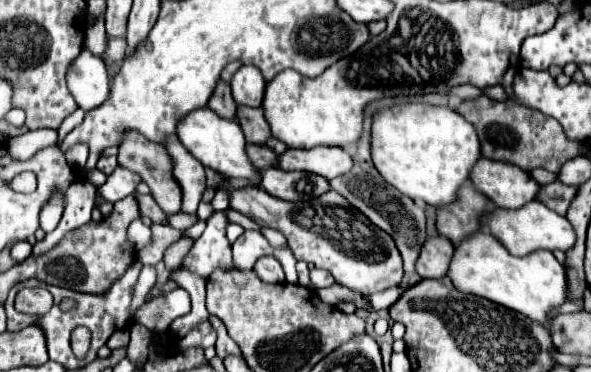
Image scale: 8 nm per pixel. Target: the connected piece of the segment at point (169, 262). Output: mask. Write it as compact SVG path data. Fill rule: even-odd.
M181 237L177 243L173 243L165 251L165 259L163 261L165 261L165 265L167 265L169 271L175 269L175 267L181 267L181 261L187 255L187 251L191 249L191 245L193 245L193 239L191 237Z

